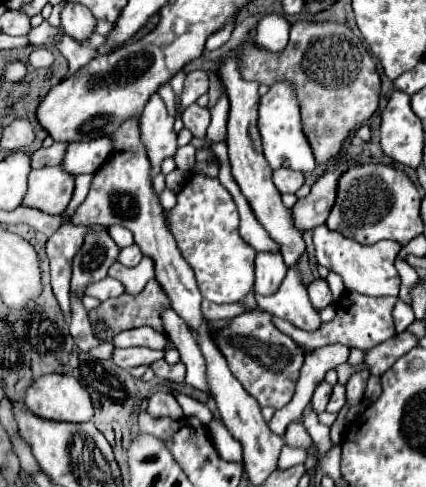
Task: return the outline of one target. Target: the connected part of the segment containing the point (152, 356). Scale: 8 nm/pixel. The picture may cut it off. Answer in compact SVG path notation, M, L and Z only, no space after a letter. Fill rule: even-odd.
M116 347L112 351L112 363L122 369L132 369L136 365L152 365L162 357L164 357L164 351L154 351L146 347L128 347L128 349Z

